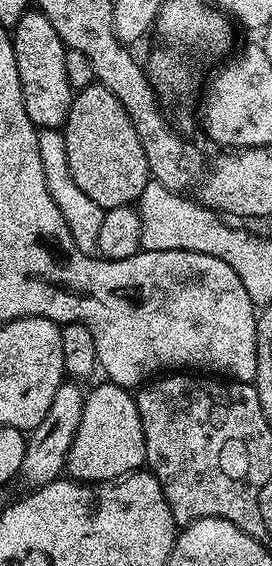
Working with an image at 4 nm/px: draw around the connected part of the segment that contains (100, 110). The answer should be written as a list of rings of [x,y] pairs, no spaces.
[[[93,83],[73,95],[68,117],[64,119],[64,145],[70,178],[102,209],[126,208],[135,205],[142,190],[148,185],[150,173],[138,130],[130,122],[130,114],[106,90],[106,86]]]

